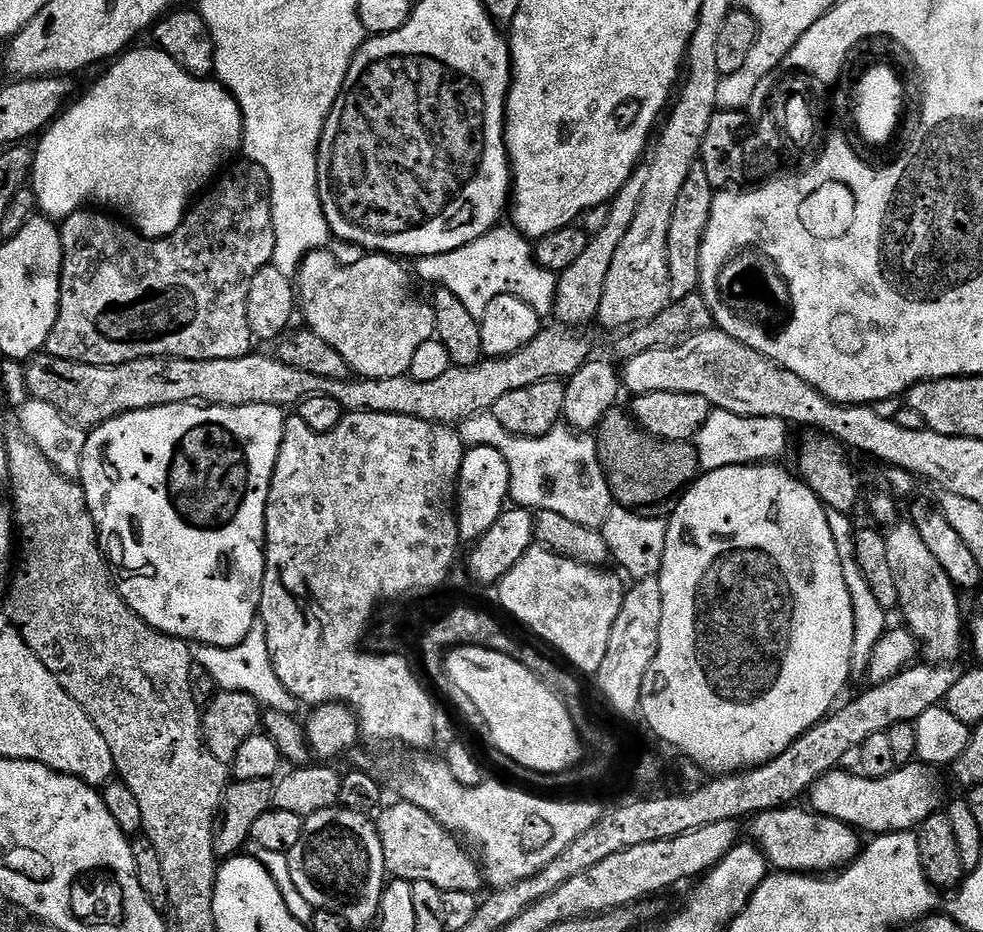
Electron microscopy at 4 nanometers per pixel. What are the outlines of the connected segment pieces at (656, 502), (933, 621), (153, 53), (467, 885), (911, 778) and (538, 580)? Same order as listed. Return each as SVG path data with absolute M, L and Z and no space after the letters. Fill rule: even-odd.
M620 406L611 408L602 418L600 427L594 432L597 454L606 482L609 484L609 493L621 508L631 508L633 512L641 514L663 513L663 508L671 509L701 475L698 450L695 443L687 440L663 440L650 435L625 409L623 412L622 408Z
M896 522L886 532L886 555L894 570L898 585L903 623L909 632L922 642L922 656L927 663L946 664L955 661L960 652L960 596L952 579L942 570L938 558L930 552L922 534L911 522Z
M155 46L135 48L125 51L111 65L113 68L72 109L69 107L67 110L61 111L60 115L44 129L39 137L39 140L41 139L40 145L35 145L34 148L30 169L30 187L33 194L36 195L37 209L53 222L63 222L70 214L87 209L89 205L99 206L101 209L111 210L113 213L121 212L121 214L116 214L123 217L131 227L135 228L147 240L167 240L168 236L174 234L174 230L178 230L183 224L184 217L188 215L188 209L193 201L213 183L217 173L233 159L231 156L235 152L241 151L244 143L244 119L238 102L226 91L223 84L212 78L192 76L186 70L182 70L182 66L178 66L178 62L174 62L174 58L170 58Z
M395 803L376 820L376 829L382 838L385 869L398 880L431 882L440 892L462 890L479 893L482 868L477 857L471 851L468 853L463 848L465 845L434 817L426 815L420 808Z
M909 762L897 767L886 778L877 780L871 780L869 776L852 770L827 772L812 784L806 800L809 800L807 803L811 811L851 824L864 834L907 832L941 811L945 803L944 780L936 772L939 771L933 765L919 762Z
M533 546L500 579L500 604L534 635L553 644L577 673L595 674L602 666L602 658L606 658L610 630L618 622L618 610L622 610L626 591L626 584L614 573L604 571L608 570L591 568L555 556L543 546Z

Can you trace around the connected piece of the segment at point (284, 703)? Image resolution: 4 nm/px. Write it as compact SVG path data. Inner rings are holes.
M259 619L254 622L254 626L250 626L250 634L246 634L246 638L238 642L238 646L215 648L209 644L196 644L192 648L192 659L208 671L208 676L217 684L217 689L250 694L264 710L284 712L287 716L296 716L298 710L301 711L300 701L292 697L290 690L286 690L286 686L278 682L278 674L274 674L270 650L266 646L266 630Z

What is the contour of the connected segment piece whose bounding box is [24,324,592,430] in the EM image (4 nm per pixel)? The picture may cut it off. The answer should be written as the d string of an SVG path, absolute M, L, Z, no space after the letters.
M554 324L552 328L543 327L538 335L522 350L518 350L512 355L485 357L481 359L479 364L468 368L453 365L441 377L434 378L432 382L418 382L410 374L398 378L374 378L373 380L363 378L327 380L326 378L318 378L318 374L306 374L306 370L294 370L294 366L286 366L286 362L282 362L279 358L273 358L271 355L269 355L270 357L256 356L257 354L249 354L242 358L214 358L213 360L151 356L150 358L138 358L134 362L122 362L114 366L83 364L73 360L63 360L57 356L37 354L24 364L24 381L31 399L48 402L50 406L56 407L65 419L80 425L85 430L94 429L98 425L110 422L127 412L170 406L171 404L202 404L205 406L222 406L223 408L265 404L288 410L311 396L334 398L334 402L338 402L338 406L342 406L345 413L402 414L404 417L416 417L423 421L452 426L472 416L489 411L498 398L502 398L504 394L512 393L515 389L525 389L526 386L536 385L540 381L569 379L592 356L589 342L578 332L581 331L560 324Z

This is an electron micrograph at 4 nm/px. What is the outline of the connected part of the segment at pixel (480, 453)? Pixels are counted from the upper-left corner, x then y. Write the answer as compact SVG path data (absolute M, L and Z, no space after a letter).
M478 445L465 451L460 467L460 482L456 485L456 521L461 541L481 540L490 526L498 522L510 500L509 486L510 470L507 468L506 458L498 450L488 445Z

